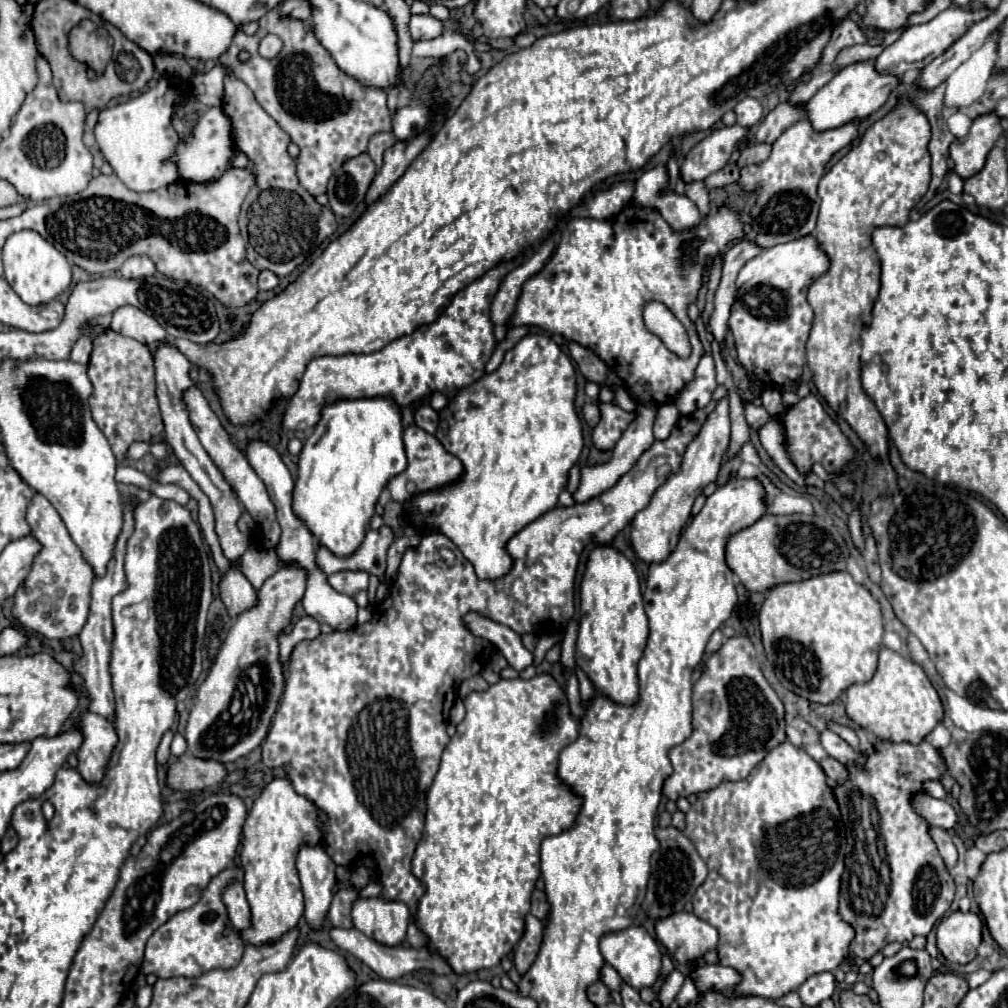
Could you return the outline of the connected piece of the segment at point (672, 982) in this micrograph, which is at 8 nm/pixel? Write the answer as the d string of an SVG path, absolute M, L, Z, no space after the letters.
M673 971L673 973L665 979L665 983L663 983L661 991L659 991L659 1001L661 1001L663 1007L669 1007L669 1005L673 1003L673 999L675 999L675 995L679 993L683 981L685 981L685 977L683 977L679 971Z

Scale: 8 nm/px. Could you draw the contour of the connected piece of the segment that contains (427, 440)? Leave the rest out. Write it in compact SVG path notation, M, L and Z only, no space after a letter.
M409 425L403 431L403 445L405 445L405 453L409 453L407 469L389 481L389 491L391 491L391 497L395 501L405 503L405 501L413 499L419 493L435 491L435 489L441 489L441 487L451 485L451 483L461 479L463 463L455 455L447 453L445 447L439 443L439 439L435 435L423 431L417 425Z

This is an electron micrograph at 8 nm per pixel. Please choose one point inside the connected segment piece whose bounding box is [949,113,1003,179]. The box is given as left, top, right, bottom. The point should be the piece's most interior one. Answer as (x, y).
(969, 153)

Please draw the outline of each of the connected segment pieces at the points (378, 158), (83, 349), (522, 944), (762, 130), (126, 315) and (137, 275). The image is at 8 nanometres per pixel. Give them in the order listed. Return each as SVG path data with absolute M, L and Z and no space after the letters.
M377 133L377 135L373 135L373 137L369 139L369 149L367 149L367 153L369 153L369 157L375 161L377 167L383 165L383 151L389 149L391 145L395 145L395 141L397 141L397 139L395 139L393 133Z
M89 329L83 331L81 339L73 345L73 351L71 351L71 359L75 363L89 363L89 353L91 353L91 339L89 339Z
M527 915L527 923L525 923L525 935L523 939L519 941L517 949L515 949L515 957L513 957L513 963L517 967L517 971L523 975L525 971L529 971L529 967L533 965L533 961L537 959L537 953L539 953L539 947L541 947L541 941L543 941L543 929L545 925L533 917L533 915Z
M791 101L779 103L755 129L757 143L773 143L789 125L805 117L805 105L791 105Z
M131 305L119 307L113 313L111 329L125 337L137 339L141 343L155 343L155 341L163 341L167 337L165 329L153 317L145 315L141 309L131 307Z
M133 255L121 267L121 275L125 279L141 279L141 277L149 277L153 273L155 273L155 265L147 255Z

